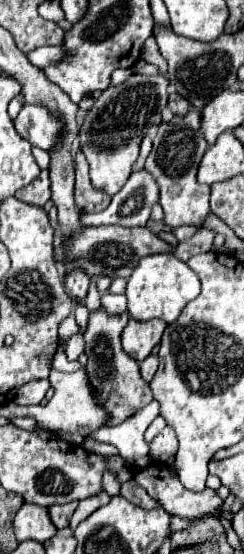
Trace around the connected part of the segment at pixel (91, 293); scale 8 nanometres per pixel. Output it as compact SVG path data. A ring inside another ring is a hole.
M94 275L90 278L89 290L86 297L84 298L84 303L90 312L94 311L95 309L99 309L101 306L101 295L96 288L96 281L97 276Z

